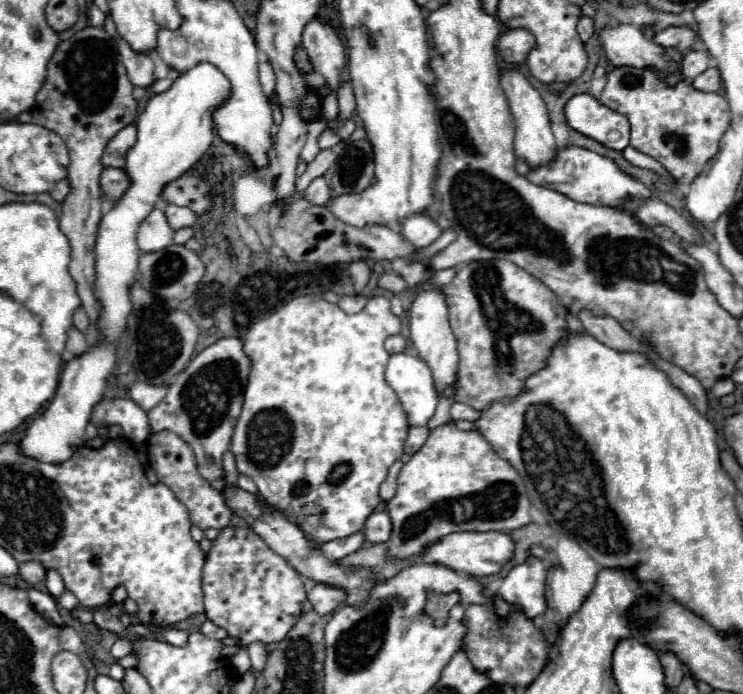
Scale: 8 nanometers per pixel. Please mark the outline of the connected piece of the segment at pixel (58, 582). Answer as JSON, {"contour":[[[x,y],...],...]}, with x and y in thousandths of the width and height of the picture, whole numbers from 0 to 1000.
{"contour":[[[74,820],[63,823],[63,849],[66,849],[66,854],[71,860],[79,860],[82,852],[85,852],[85,834],[82,834],[82,829]]]}

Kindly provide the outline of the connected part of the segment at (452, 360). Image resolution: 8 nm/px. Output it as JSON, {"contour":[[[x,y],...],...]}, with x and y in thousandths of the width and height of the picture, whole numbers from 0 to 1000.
{"contour":[[[591,416],[567,419],[559,428],[553,448],[550,448],[550,474],[553,474],[553,491],[561,509],[567,512],[567,517],[577,523],[588,561],[594,563],[594,558],[610,552],[612,535],[615,535],[615,494],[612,494],[612,483],[604,468],[604,442],[602,442],[596,419]]]}

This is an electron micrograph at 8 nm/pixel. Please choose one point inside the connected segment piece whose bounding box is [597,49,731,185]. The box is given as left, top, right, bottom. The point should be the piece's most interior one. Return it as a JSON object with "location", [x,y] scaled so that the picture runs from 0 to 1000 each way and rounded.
{"location":[914,182]}

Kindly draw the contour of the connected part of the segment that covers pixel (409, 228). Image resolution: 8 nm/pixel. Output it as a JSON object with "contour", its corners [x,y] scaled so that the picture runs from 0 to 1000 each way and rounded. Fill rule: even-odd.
{"contour":[[[553,310],[542,318],[540,339],[556,353],[556,356],[575,356],[583,350],[591,339],[594,330],[577,310]]]}

